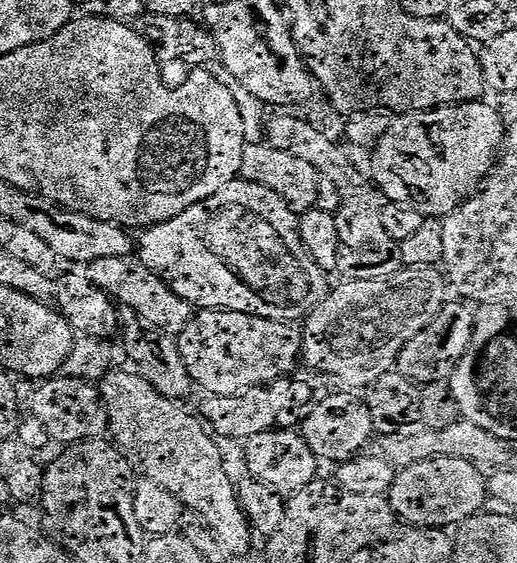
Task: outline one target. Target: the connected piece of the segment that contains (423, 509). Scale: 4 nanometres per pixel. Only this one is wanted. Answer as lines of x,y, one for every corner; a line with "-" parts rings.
431,459
430,461
422,461
418,465
403,468
397,474
394,485
388,490
386,498
396,516
403,519
405,523
410,523
414,527
452,529
465,523
472,516
481,514
483,507
480,506
488,499
488,484
485,472
475,463
458,461
457,459

